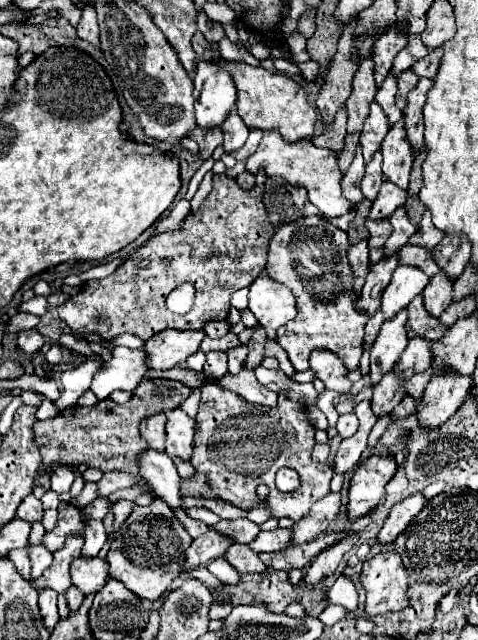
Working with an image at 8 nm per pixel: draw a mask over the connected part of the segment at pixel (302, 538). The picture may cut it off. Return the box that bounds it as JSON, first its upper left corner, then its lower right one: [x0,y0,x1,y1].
[292,492,340,544]

